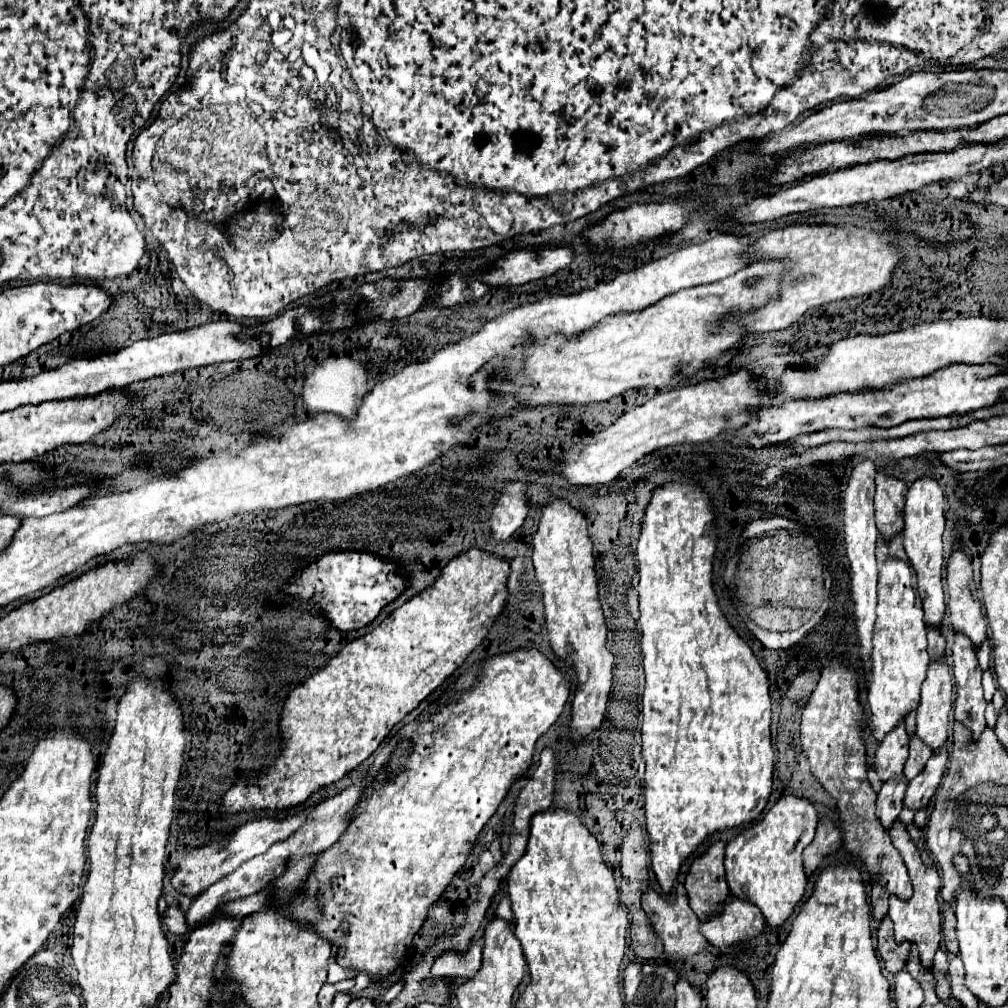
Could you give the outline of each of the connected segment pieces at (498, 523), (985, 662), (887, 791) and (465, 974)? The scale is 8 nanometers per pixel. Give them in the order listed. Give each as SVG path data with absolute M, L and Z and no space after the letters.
M516 481L504 487L490 517L490 527L494 531L496 541L508 539L524 523L526 511L528 511L526 501L528 501L528 495L526 495L524 481Z
M987 638L982 645L976 650L976 655L978 657L978 665L985 671L990 668L990 660L991 660L991 646L989 644L989 639Z
M894 777L890 781L884 781L880 793L878 793L878 817L884 823L884 827L888 829L888 825L892 825L892 821L900 815L902 805L904 805L904 793L908 787L908 779L906 777Z
M476 935L464 953L448 951L436 957L432 963L432 975L468 979L480 969L480 959L482 959L482 939L480 935Z

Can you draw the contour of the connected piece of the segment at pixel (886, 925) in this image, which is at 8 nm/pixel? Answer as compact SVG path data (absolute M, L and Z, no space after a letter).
M888 915L880 921L880 927L878 927L876 937L878 937L878 955L884 959L884 967L890 973L896 973L896 971L904 969L906 959L908 959L908 953L910 953L910 943L908 941L898 943L894 939L892 919Z

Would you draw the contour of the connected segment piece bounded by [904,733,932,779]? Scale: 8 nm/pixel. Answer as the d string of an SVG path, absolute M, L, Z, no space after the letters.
M914 733L910 737L910 755L908 755L908 761L904 765L904 775L908 779L916 777L924 769L924 765L926 765L930 755L932 755L932 749Z

